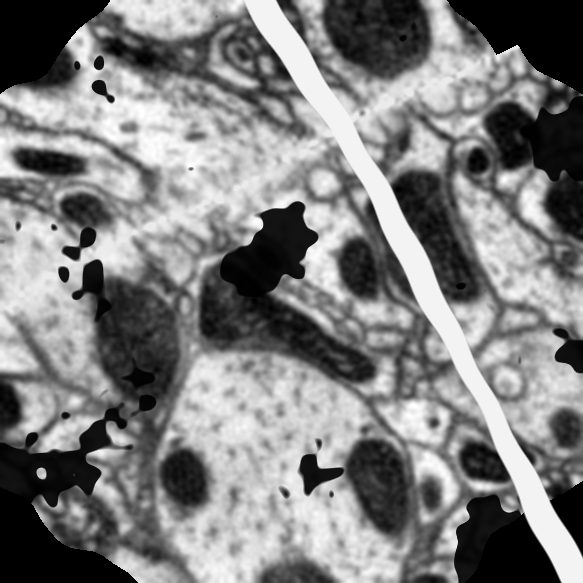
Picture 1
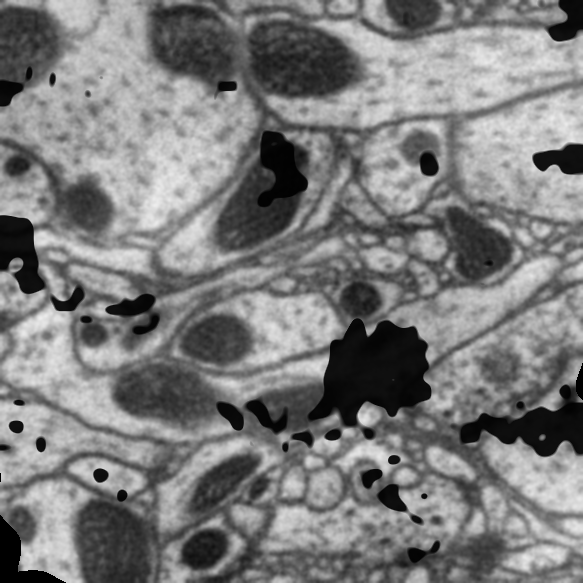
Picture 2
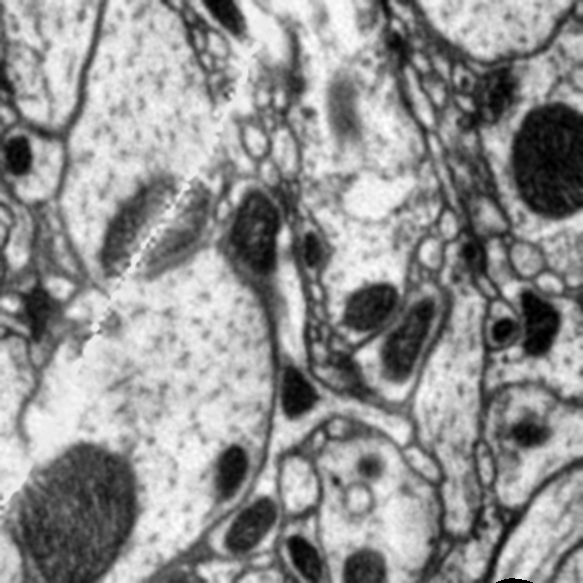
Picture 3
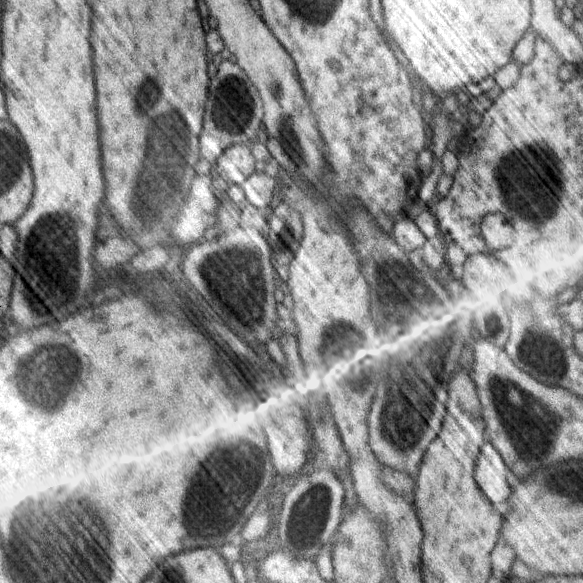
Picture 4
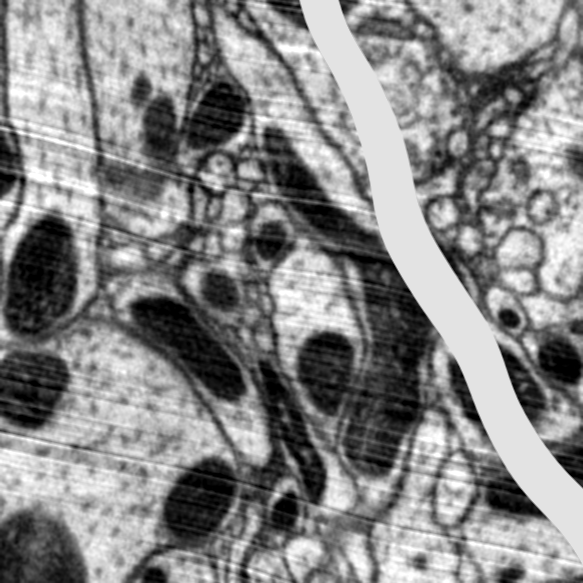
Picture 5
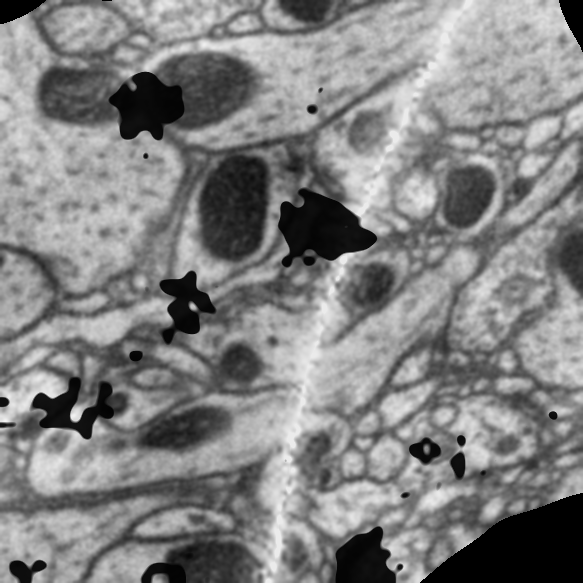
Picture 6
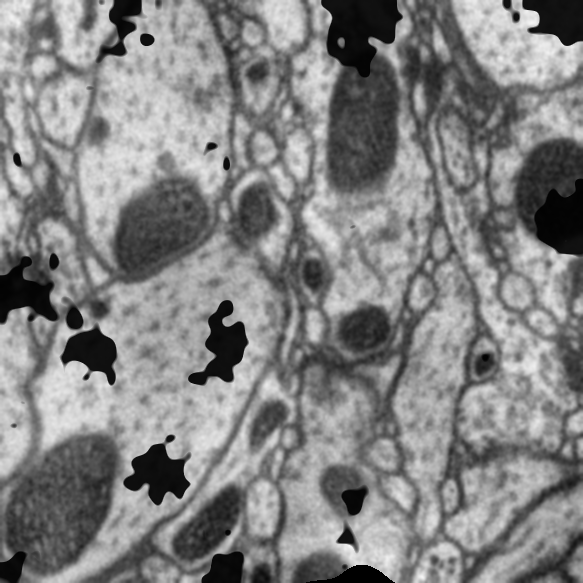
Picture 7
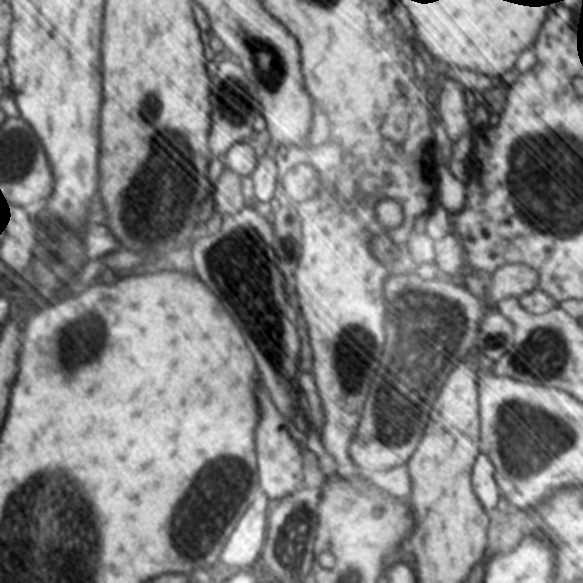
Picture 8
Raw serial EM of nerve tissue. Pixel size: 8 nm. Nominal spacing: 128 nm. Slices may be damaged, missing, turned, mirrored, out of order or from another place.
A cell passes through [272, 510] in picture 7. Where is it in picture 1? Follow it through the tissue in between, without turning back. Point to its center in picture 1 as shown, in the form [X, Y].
[416, 419]

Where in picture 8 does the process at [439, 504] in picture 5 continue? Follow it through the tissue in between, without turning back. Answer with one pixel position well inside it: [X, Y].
[483, 481]

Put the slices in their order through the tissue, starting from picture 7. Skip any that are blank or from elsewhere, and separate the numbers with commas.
7, 3, 1, 8, 4, 5, 2, 6

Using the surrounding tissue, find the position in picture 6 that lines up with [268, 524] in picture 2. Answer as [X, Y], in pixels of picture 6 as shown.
[343, 511]

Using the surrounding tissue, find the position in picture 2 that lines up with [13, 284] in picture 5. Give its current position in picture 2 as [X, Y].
[306, 33]

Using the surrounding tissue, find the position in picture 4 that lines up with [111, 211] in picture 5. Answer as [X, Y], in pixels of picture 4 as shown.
[124, 205]

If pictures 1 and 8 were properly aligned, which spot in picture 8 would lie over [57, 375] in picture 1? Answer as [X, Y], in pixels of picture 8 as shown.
[80, 172]

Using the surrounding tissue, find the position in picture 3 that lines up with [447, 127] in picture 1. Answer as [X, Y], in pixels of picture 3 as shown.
[502, 282]

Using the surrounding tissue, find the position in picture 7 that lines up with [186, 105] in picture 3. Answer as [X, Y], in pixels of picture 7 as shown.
[208, 95]

